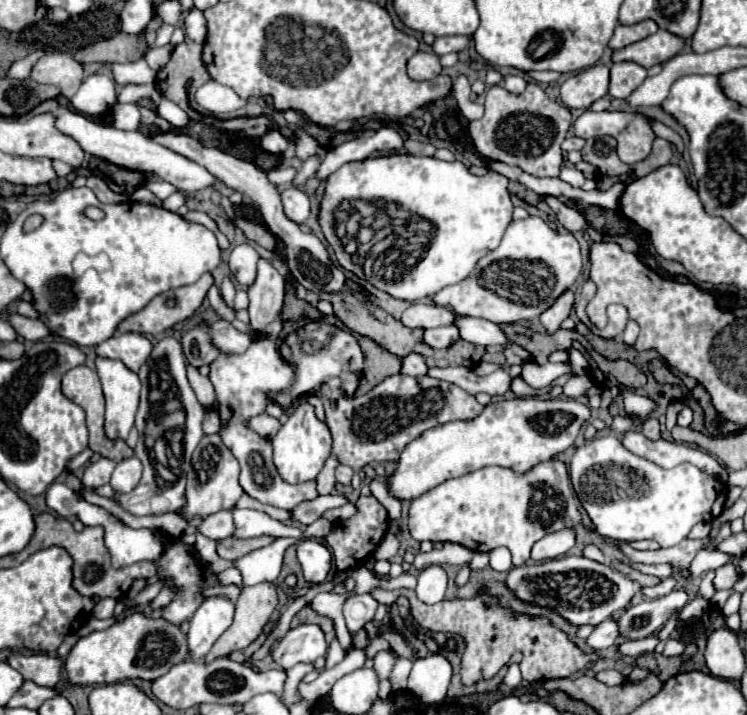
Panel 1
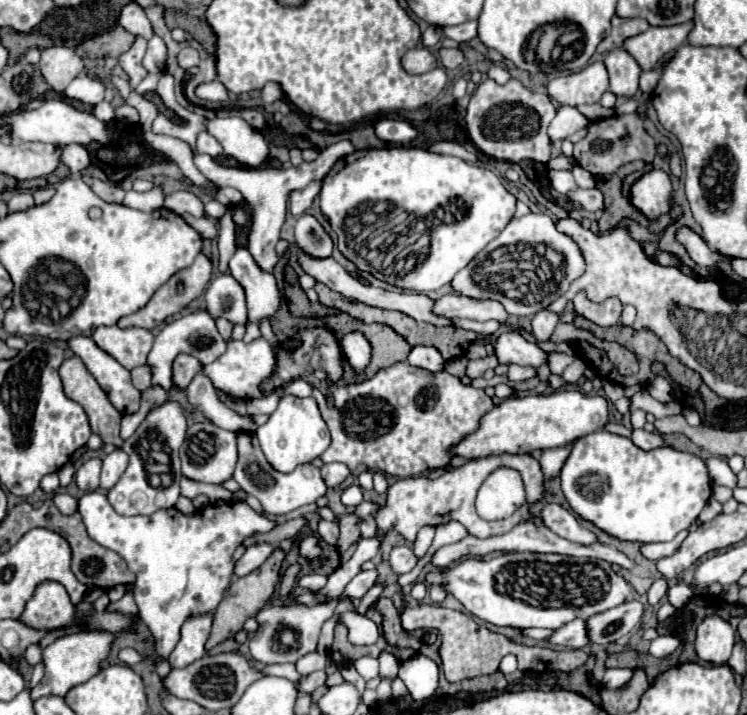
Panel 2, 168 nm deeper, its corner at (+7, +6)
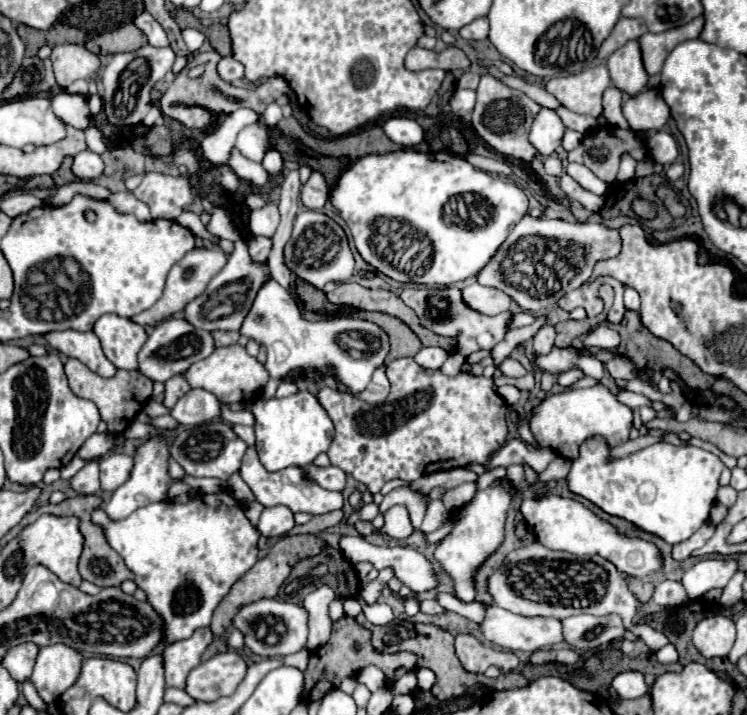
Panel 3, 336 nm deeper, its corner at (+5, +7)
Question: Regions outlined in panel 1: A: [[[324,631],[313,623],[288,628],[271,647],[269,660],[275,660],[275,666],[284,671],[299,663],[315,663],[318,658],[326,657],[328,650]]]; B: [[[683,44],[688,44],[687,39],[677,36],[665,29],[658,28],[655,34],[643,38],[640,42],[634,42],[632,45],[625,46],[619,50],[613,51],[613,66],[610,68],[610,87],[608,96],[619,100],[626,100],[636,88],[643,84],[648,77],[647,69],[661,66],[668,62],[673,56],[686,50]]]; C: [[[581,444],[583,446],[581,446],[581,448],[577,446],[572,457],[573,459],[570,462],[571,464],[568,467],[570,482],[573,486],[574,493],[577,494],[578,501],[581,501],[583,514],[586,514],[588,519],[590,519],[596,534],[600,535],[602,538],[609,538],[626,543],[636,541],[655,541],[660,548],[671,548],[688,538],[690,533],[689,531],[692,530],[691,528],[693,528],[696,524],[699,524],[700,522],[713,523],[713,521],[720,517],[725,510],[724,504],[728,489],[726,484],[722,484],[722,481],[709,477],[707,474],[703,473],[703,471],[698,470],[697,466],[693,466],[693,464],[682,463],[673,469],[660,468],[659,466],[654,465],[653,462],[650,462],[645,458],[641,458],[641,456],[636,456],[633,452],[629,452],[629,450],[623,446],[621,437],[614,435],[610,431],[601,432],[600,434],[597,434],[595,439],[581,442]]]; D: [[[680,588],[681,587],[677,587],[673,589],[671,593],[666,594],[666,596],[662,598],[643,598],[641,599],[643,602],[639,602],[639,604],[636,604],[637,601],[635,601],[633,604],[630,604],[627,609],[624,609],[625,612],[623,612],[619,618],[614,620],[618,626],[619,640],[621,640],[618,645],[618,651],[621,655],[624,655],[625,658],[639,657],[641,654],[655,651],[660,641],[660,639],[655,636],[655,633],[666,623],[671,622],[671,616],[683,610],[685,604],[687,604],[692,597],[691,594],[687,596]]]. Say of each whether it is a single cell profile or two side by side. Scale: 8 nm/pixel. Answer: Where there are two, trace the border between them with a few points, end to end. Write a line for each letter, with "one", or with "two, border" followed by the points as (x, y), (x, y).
A: one
B: two, border (613, 63), (630, 60), (639, 63), (646, 69)
C: one
D: two, border (654, 634), (639, 639), (621, 641)

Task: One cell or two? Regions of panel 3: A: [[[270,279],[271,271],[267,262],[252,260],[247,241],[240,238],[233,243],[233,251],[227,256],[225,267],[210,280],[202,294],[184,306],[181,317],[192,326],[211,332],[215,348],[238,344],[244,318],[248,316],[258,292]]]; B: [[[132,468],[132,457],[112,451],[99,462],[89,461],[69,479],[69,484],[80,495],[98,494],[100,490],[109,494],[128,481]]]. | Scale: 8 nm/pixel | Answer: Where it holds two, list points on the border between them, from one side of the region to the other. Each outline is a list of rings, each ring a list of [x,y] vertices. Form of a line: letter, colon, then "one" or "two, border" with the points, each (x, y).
A: two, border (210, 331), (224, 329), (238, 332)
B: two, border (99, 462), (98, 477), (101, 489)

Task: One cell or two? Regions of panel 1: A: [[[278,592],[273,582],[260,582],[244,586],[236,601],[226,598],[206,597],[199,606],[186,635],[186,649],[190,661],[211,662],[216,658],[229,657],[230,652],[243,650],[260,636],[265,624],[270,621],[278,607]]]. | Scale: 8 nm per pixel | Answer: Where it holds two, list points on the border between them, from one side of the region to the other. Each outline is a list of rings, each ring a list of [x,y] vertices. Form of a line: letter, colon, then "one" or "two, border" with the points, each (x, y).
A: two, border (234, 601), (232, 621), (212, 644), (203, 659)

